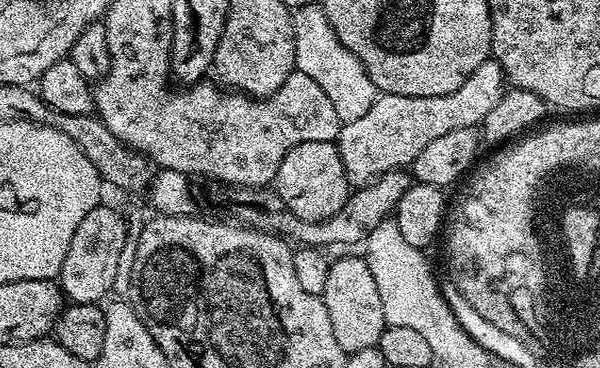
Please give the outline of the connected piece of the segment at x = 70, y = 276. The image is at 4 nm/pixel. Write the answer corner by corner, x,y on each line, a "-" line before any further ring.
105,206
91,209
91,213
79,221
79,229
75,229
75,237
71,237
67,257
63,257
59,286
62,296
69,303
100,304
101,298
113,290
119,255
126,239
127,220
115,208

